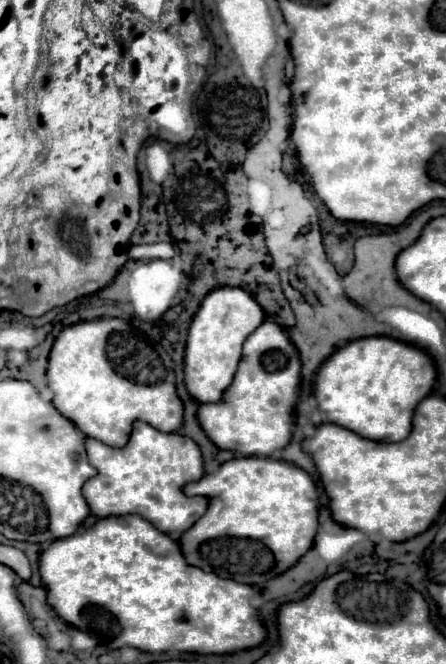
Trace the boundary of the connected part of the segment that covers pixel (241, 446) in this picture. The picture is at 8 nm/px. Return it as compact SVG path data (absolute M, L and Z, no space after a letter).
M268 318L258 332L250 334L234 376L230 392L222 404L202 404L198 420L206 436L222 450L234 450L242 456L270 456L292 440L294 410L300 398L302 360L288 332Z

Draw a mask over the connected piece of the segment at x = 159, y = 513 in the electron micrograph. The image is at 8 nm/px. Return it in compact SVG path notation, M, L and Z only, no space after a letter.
M134 424L130 444L126 448L110 448L100 440L88 438L86 452L98 476L90 478L82 494L96 518L138 514L150 520L158 530L178 538L190 530L208 510L210 500L204 496L186 496L184 486L204 476L204 458L200 446L182 434L164 434L150 424Z

